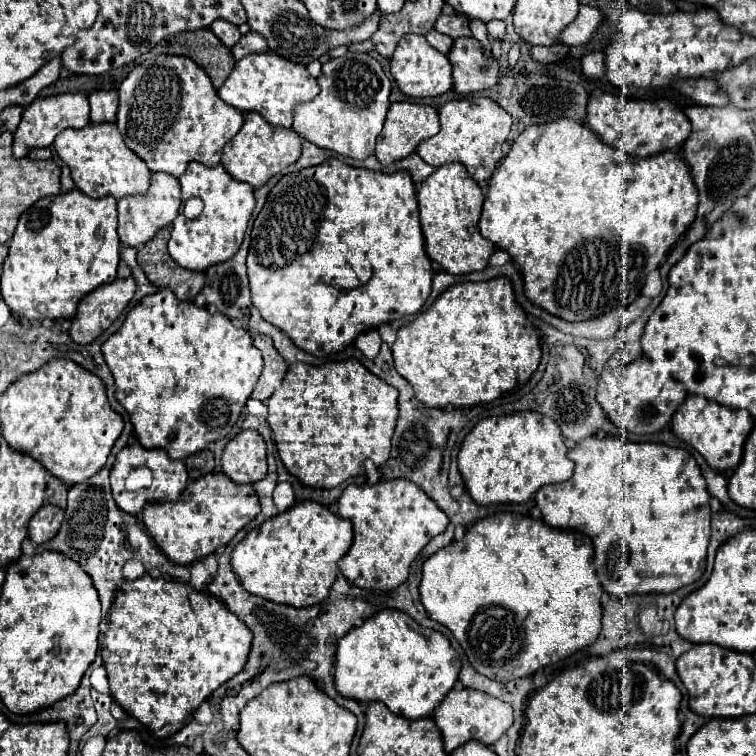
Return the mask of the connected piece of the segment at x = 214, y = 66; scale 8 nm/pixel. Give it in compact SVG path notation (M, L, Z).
M210 28L178 32L174 36L168 36L156 46L156 52L192 58L200 68L206 70L216 88L224 84L236 62L232 52L212 34Z

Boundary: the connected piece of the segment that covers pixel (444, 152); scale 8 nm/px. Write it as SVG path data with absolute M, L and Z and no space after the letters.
M490 98L452 100L446 102L438 110L438 114L440 114L440 132L418 144L416 152L420 154L420 158L434 168L448 162L460 162L466 166L468 174L474 180L478 182L488 180L504 156L502 144L510 134L510 124L512 124L510 114Z

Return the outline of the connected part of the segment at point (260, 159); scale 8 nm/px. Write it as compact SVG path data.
M258 112L244 114L244 126L224 146L224 152L222 152L222 164L226 172L232 178L250 184L252 188L264 186L270 176L278 174L288 164L294 164L298 158L300 158L300 136L292 128L272 126Z

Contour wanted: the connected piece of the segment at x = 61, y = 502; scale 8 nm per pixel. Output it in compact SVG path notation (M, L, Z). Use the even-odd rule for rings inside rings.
M48 476L46 478L46 496L48 496L48 502L60 506L60 508L66 508L66 494L68 494L68 486L64 482L60 482L56 476Z

